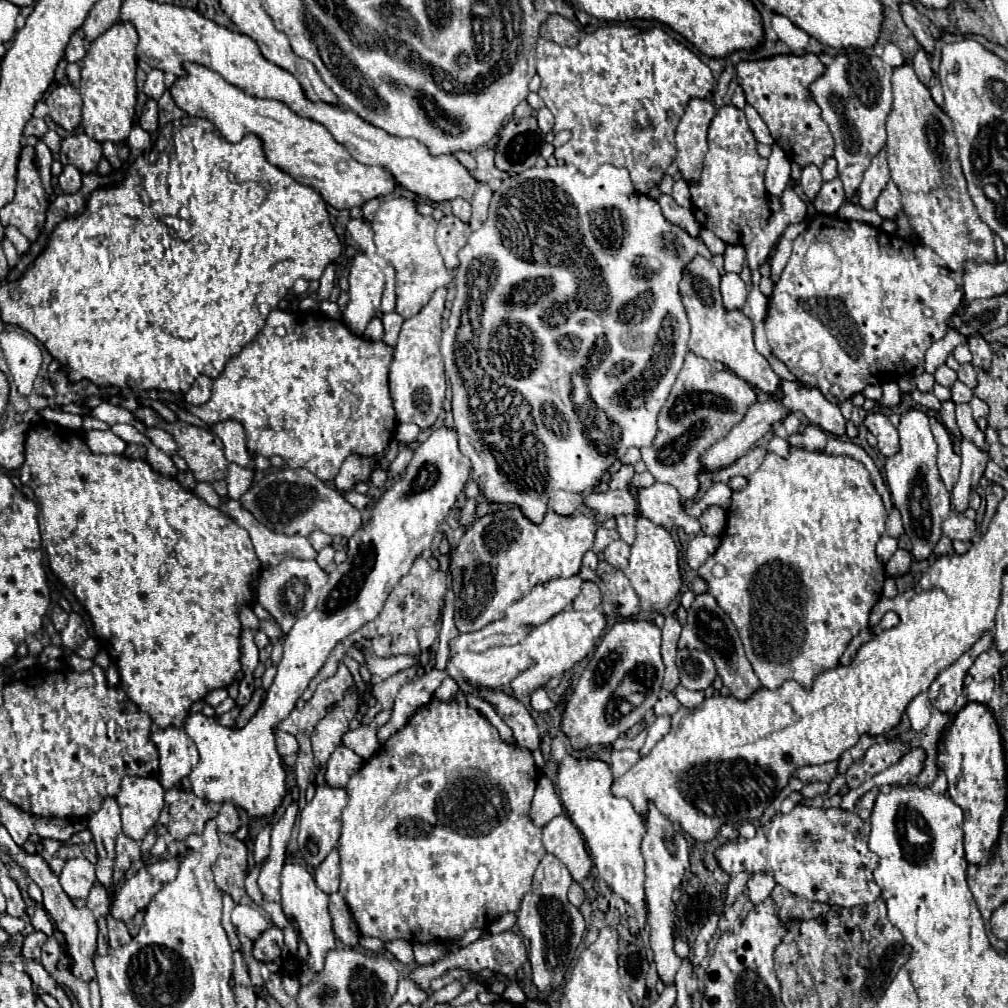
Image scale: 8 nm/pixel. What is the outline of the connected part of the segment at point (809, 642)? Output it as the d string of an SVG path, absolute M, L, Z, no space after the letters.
M791 448L789 458L781 458L773 452L769 452L759 470L747 476L747 486L743 490L737 490L731 496L731 506L727 510L727 530L721 536L721 544L713 556L707 558L707 562L699 568L699 576L707 582L709 594L715 596L717 604L729 614L733 624L739 630L739 636L745 646L745 654L749 662L753 664L753 670L761 684L769 690L777 690L783 682L795 680L801 684L805 690L813 686L813 680L825 672L831 670L839 664L841 654L845 652L847 644L851 638L855 638L861 630L867 628L869 622L869 612L873 604L881 598L881 588L885 582L885 568L883 562L875 554L875 544L879 538L885 534L885 522L887 522L887 510L881 502L881 496L875 492L869 474L865 466L849 456L829 456L825 452L807 452L803 448Z

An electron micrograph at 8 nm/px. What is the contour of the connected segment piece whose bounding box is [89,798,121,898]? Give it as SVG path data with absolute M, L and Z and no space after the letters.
M107 798L99 812L89 818L89 830L97 846L97 880L103 888L109 888L109 898L115 894L113 864L115 864L115 840L121 832L121 814L115 798Z

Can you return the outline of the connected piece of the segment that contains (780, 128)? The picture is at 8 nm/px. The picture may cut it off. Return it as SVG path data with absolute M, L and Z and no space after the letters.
M803 54L803 56L773 56L767 60L757 62L739 62L737 64L737 76L739 84L745 92L747 102L765 120L765 124L771 130L771 136L775 144L779 144L791 160L805 168L805 164L817 164L821 168L829 156L833 156L833 136L827 128L827 124L821 120L821 110L817 104L809 98L807 86L821 78L825 74L825 66L819 62L815 54Z

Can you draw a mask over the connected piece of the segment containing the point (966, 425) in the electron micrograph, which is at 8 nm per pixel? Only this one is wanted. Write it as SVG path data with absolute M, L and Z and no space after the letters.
M955 404L955 415L957 426L959 426L963 438L969 440L969 442L975 442L975 446L985 450L987 448L985 434L977 428L977 424L975 424L975 420L971 416L971 406L969 404Z

